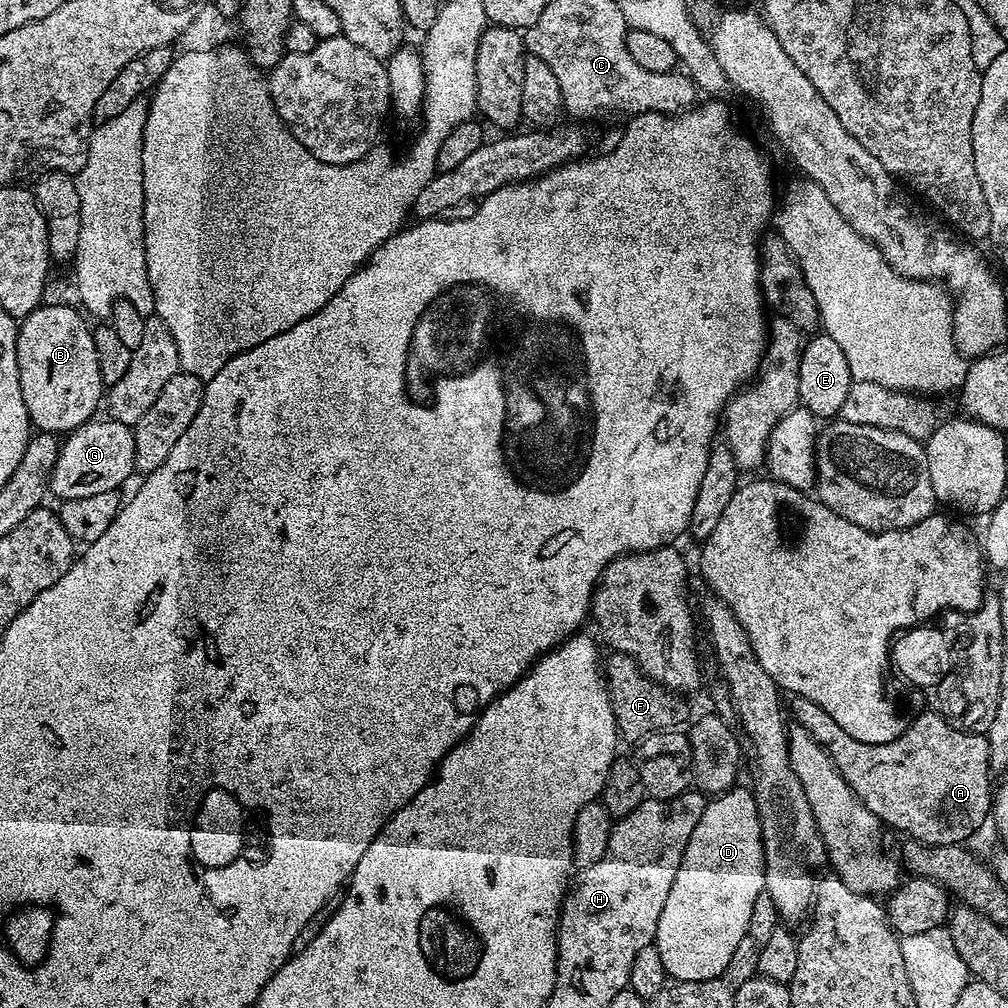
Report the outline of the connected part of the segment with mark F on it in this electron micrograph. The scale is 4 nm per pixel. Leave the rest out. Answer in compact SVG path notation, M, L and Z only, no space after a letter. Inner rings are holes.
M612 652L608 661L603 661L602 675L606 681L608 700L612 703L616 731L631 742L644 740L655 732L674 732L683 729L689 723L688 704L683 695L656 684L641 668L621 652ZM688 720L688 721L687 721Z

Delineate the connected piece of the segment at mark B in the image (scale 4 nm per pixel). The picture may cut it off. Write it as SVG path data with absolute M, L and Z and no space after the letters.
M48 304L36 308L28 316L19 321L16 333L16 357L18 358L18 378L22 386L22 402L26 402L28 418L33 429L41 432L51 432L53 434L67 434L73 432L78 426L82 426L86 421L93 419L97 415L96 407L101 407L102 397L105 395L106 386L102 382L102 374L98 370L98 350L94 350L94 338L92 328L78 313L72 308L67 308L64 304Z

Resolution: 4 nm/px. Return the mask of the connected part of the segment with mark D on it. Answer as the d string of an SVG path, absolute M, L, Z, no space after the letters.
M733 786L708 800L702 819L698 826L694 826L694 834L690 834L686 854L682 854L674 886L670 886L670 898L666 898L666 906L662 906L662 918L658 918L654 943L658 954L662 954L662 966L666 966L671 979L720 978L738 942L748 935L754 898L758 898L758 894L764 891L764 847L756 797L751 787L740 787Z

